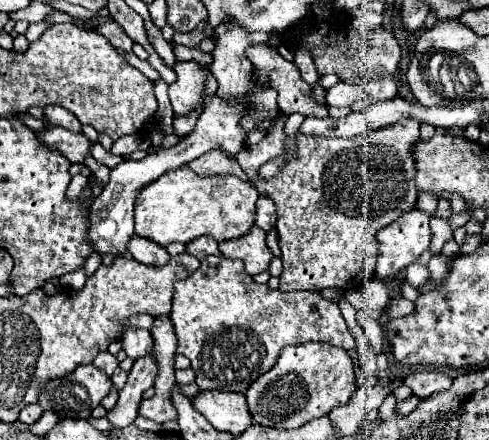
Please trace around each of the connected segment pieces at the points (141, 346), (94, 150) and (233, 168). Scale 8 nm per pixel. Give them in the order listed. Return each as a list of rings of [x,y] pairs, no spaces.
[[[128,329],[122,335],[122,349],[130,359],[140,359],[152,355],[152,335],[146,329]]]
[[[98,142],[92,143],[90,154],[101,164],[108,166],[110,169],[123,161],[121,156],[116,156],[106,151]]]
[[[220,151],[204,153],[202,157],[198,157],[190,163],[190,169],[196,171],[198,175],[226,175],[226,173],[230,173],[230,175],[238,175],[240,179],[246,179],[246,175],[240,169],[240,165],[236,163],[236,159],[230,159]]]

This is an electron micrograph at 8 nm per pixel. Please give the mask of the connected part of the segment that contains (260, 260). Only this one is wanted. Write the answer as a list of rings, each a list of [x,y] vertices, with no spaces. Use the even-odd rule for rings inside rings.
[[[252,227],[252,231],[244,237],[220,243],[218,249],[228,259],[242,259],[248,275],[266,271],[274,257],[266,245],[266,233],[260,227]]]

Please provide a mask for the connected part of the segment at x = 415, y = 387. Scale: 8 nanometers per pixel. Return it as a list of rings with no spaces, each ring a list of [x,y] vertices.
[[[420,367],[404,379],[404,385],[408,385],[418,399],[428,399],[428,395],[434,395],[436,391],[446,391],[452,385],[452,379],[442,371]]]

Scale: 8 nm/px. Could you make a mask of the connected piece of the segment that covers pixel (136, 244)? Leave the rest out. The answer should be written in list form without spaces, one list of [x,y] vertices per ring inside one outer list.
[[[132,235],[132,239],[128,241],[128,251],[136,261],[144,265],[154,265],[154,267],[162,267],[170,259],[164,247],[160,247],[158,243],[152,243],[150,239],[140,239],[140,235]]]

